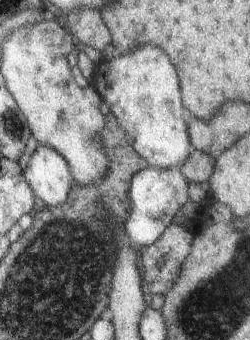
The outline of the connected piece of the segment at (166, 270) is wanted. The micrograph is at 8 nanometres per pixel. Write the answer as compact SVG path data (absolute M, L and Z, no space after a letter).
M171 222L156 243L143 246L144 279L148 281L152 295L165 296L168 293L179 277L186 257L189 257L192 242L193 231Z

